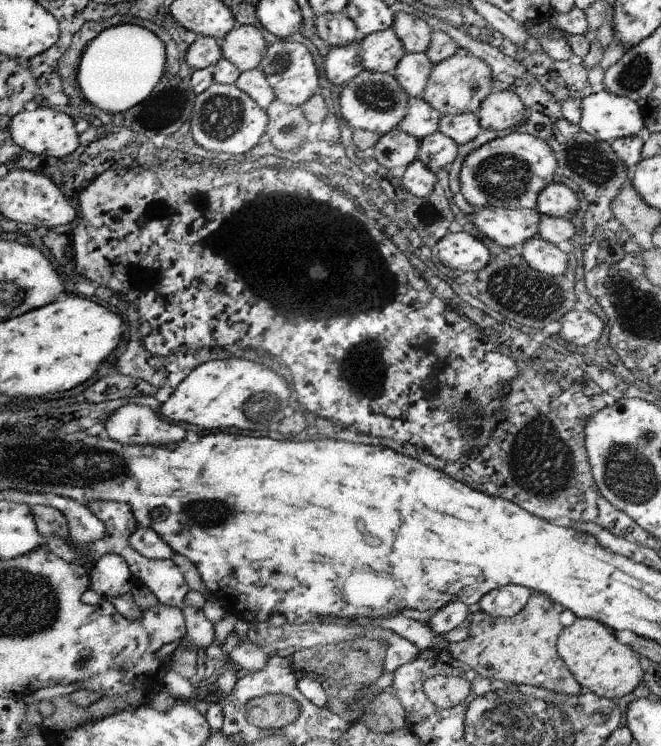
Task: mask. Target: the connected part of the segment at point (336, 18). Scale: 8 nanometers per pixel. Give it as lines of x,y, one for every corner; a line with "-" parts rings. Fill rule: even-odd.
344,12
316,16
315,27
318,36
331,47
344,46
354,41
360,43
364,38

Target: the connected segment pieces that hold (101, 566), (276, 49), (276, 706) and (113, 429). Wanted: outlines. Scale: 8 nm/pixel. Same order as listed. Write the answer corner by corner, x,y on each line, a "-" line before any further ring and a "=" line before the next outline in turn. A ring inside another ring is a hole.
118,553
102,555
90,568
89,588
100,594
104,600
130,592
134,578
127,562
=
281,39
270,44
257,68
267,76
274,94
283,103
300,107
305,100
308,100
308,97
319,92
318,68
308,48
299,41
=
263,695
248,701
247,720
261,729
281,729
299,716
298,703
287,695
=
125,404
117,408
104,424
109,438
123,445
165,445
185,439
186,430
171,424
150,405

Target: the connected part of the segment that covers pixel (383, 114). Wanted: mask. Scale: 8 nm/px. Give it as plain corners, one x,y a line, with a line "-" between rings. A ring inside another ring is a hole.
362,69
349,83
342,87
338,104
343,124
356,129
379,132
380,136
396,128
406,114
409,96
404,92
392,72
375,73

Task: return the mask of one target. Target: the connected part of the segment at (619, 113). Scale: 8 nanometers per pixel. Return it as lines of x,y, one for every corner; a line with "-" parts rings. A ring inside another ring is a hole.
606,90
592,93
582,100
582,114
579,127
598,140
612,143
616,139
633,137
645,127
645,118
641,113
639,102
627,96
617,95

